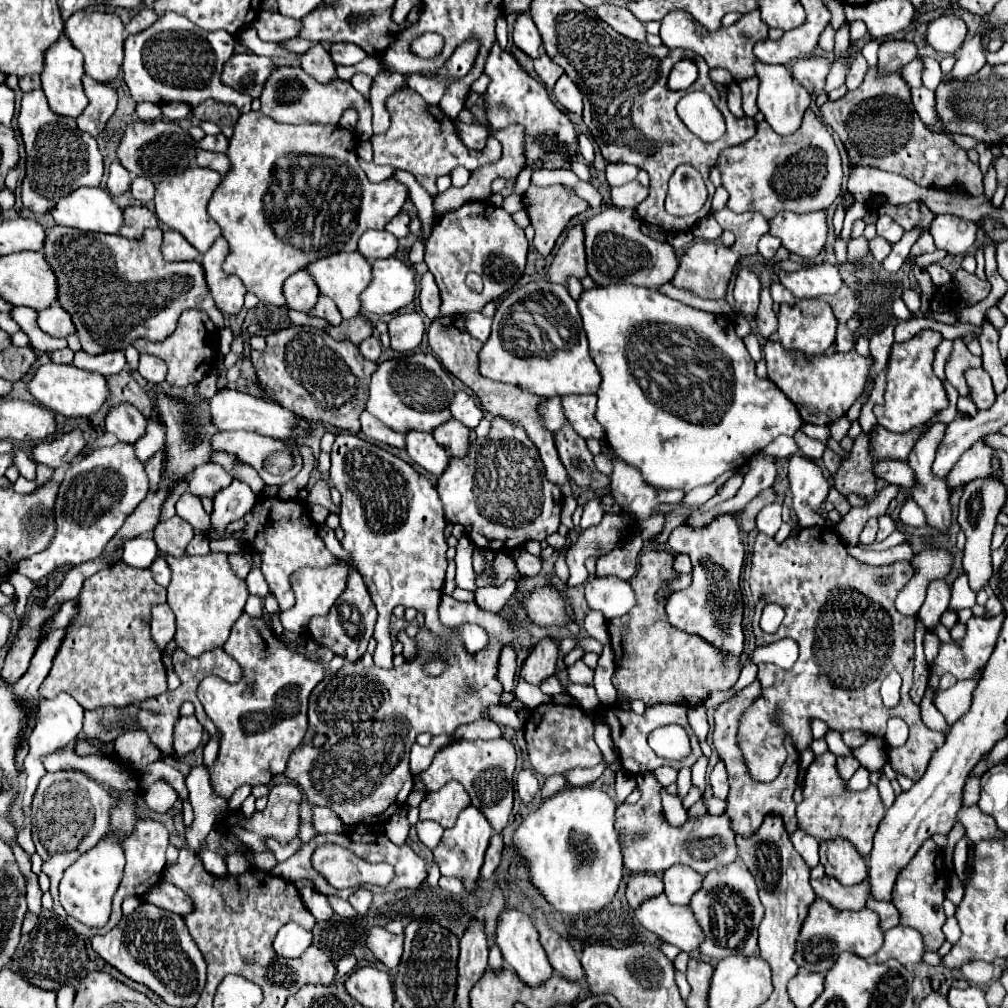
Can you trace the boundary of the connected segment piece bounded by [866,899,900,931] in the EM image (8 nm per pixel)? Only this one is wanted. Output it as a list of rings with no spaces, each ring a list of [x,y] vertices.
[[[868,899],[866,907],[872,909],[872,911],[876,911],[880,915],[880,927],[884,931],[890,929],[890,927],[900,925],[900,913],[894,907],[894,903],[882,903],[882,901],[876,901],[876,899]]]

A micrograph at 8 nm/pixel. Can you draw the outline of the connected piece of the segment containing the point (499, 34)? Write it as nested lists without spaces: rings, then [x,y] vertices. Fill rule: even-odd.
[[[505,14],[498,17],[496,21],[496,39],[500,43],[500,47],[505,50],[508,43],[508,30]]]

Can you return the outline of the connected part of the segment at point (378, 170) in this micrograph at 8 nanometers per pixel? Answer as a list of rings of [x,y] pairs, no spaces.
[[[360,159],[360,167],[364,169],[364,173],[366,173],[366,177],[370,179],[370,181],[374,181],[374,183],[378,183],[378,181],[384,181],[384,179],[388,179],[388,177],[392,177],[392,173],[394,173],[394,169],[392,167],[380,167],[380,165],[374,165],[374,163],[368,163],[368,161],[364,161],[364,159]]]

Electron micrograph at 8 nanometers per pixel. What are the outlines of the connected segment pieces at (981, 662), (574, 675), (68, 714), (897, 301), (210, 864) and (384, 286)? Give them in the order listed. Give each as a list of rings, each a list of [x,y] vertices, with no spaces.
[[[994,615],[994,617],[972,617],[968,621],[968,631],[966,637],[956,641],[956,643],[942,643],[940,645],[940,653],[934,661],[932,673],[930,673],[930,685],[938,687],[938,679],[942,673],[952,673],[956,679],[974,679],[978,683],[978,679],[982,679],[982,671],[994,651],[994,643],[998,639],[998,631],[1002,629],[1002,619],[1006,615]]]
[[[576,661],[576,665],[570,667],[570,681],[580,684],[593,685],[594,669],[591,669],[584,661]]]
[[[60,693],[54,699],[40,699],[40,707],[38,707],[38,715],[36,715],[36,727],[34,727],[30,739],[28,739],[30,753],[28,753],[26,761],[24,761],[27,775],[26,790],[20,797],[20,807],[22,807],[26,818],[29,818],[31,814],[32,799],[34,791],[38,787],[38,781],[46,773],[46,769],[42,767],[42,763],[38,759],[42,755],[46,755],[46,753],[58,751],[58,749],[66,747],[70,741],[74,741],[78,737],[78,733],[82,731],[82,717],[84,717],[84,709],[68,693]]]
[[[893,295],[891,298],[891,307],[896,317],[905,320],[911,319],[912,314],[910,310],[906,307],[902,299],[897,297],[896,295]]]
[[[204,843],[204,851],[202,851],[202,857],[200,857],[200,859],[202,859],[204,869],[206,869],[208,873],[212,873],[212,875],[216,875],[216,877],[228,873],[224,861],[220,859],[220,855],[218,855],[218,853],[212,853],[206,843]]]
[[[396,257],[378,259],[372,263],[372,273],[374,281],[370,281],[370,287],[366,287],[366,291],[360,295],[364,311],[386,315],[412,303],[416,285],[414,273],[408,265]]]

